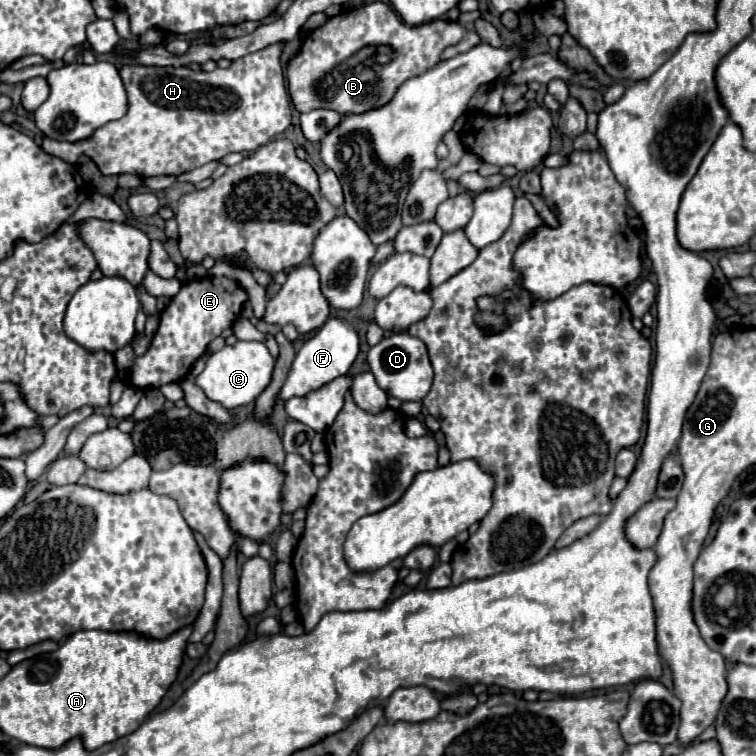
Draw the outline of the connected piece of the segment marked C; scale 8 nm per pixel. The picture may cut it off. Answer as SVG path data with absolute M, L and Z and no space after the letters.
M241 342L233 346L225 346L223 350L209 356L205 370L195 378L197 386L205 392L207 398L219 402L223 408L233 410L237 406L251 404L271 382L271 372L275 366L275 358L269 354L263 342Z

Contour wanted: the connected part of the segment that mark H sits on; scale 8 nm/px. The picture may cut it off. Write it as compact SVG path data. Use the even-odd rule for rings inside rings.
M275 42L267 48L261 48L257 52L251 52L243 58L237 58L233 60L233 64L229 68L215 68L213 72L195 72L191 68L173 68L173 66L165 66L165 68L159 68L159 66L137 66L137 64L129 64L129 66L123 66L119 70L121 78L123 78L123 84L125 84L125 90L127 90L127 100L129 100L129 110L123 118L115 120L115 122L107 122L103 126L99 126L89 138L85 140L79 140L79 142L59 142L59 140L53 140L53 138L45 138L43 140L43 150L47 154L53 154L57 158L63 158L65 162L69 164L75 164L81 156L89 156L103 174L137 174L141 178L151 178L151 176L163 176L163 174L185 174L189 170L195 170L211 160L221 160L225 154L229 152L255 152L259 146L271 142L273 138L277 138L279 134L283 134L287 130L287 126L291 124L291 102L288 91L285 84L285 76L283 72L283 65L281 63L281 53L283 52L283 46L285 42Z

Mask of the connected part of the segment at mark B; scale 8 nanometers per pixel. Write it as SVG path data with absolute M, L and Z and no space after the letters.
M385 2L343 10L311 32L297 56L289 60L287 80L293 106L299 112L329 108L339 114L363 114L385 106L405 80L443 62L443 50L459 44L463 36L465 28L457 20L409 26Z

